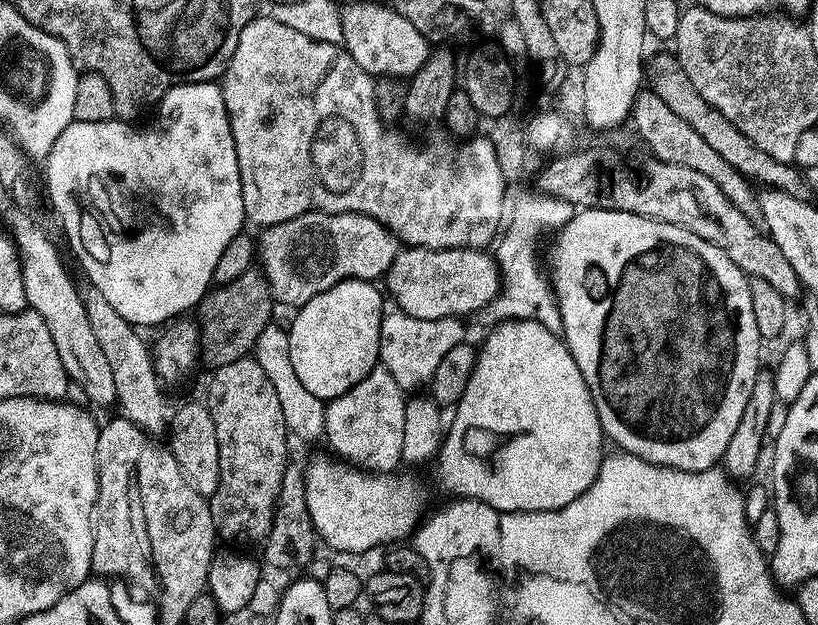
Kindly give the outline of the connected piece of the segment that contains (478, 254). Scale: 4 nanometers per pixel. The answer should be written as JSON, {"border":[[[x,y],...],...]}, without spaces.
{"border":[[[401,247],[400,253],[390,266],[386,283],[391,303],[408,315],[420,319],[450,317],[467,318],[485,308],[497,294],[502,281],[495,255],[480,248],[433,248]]]}

